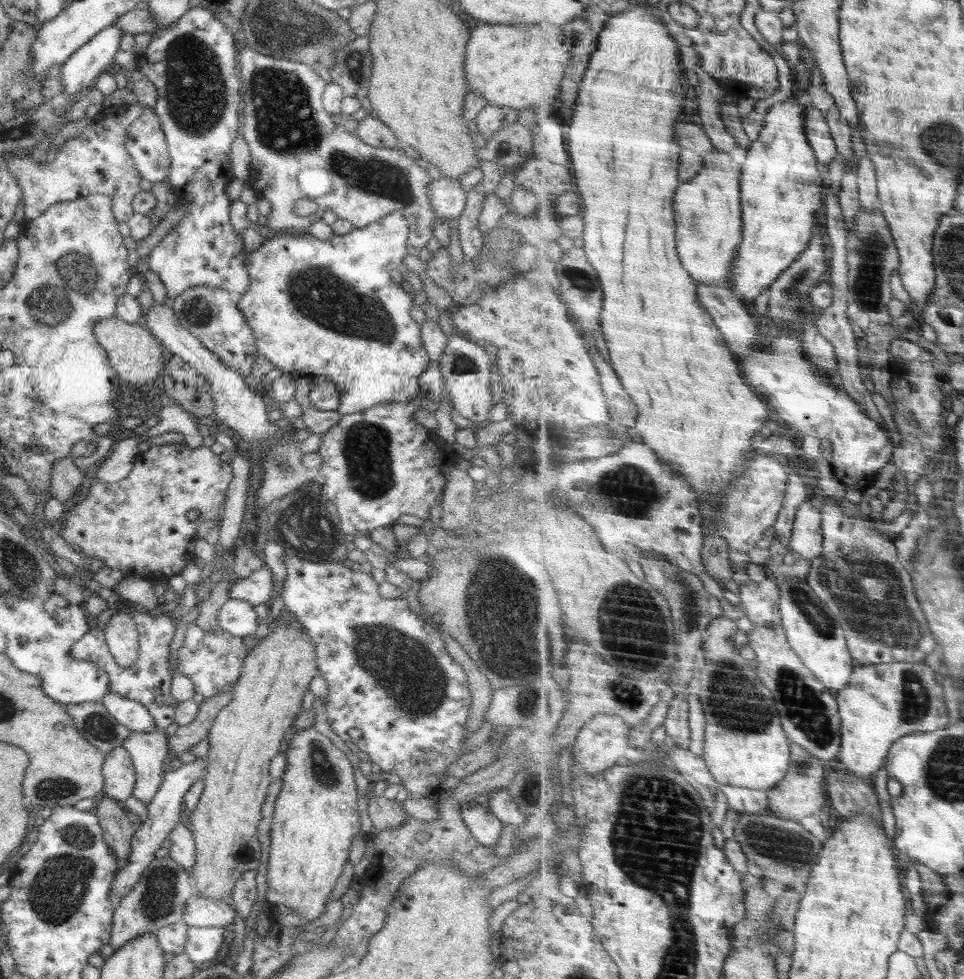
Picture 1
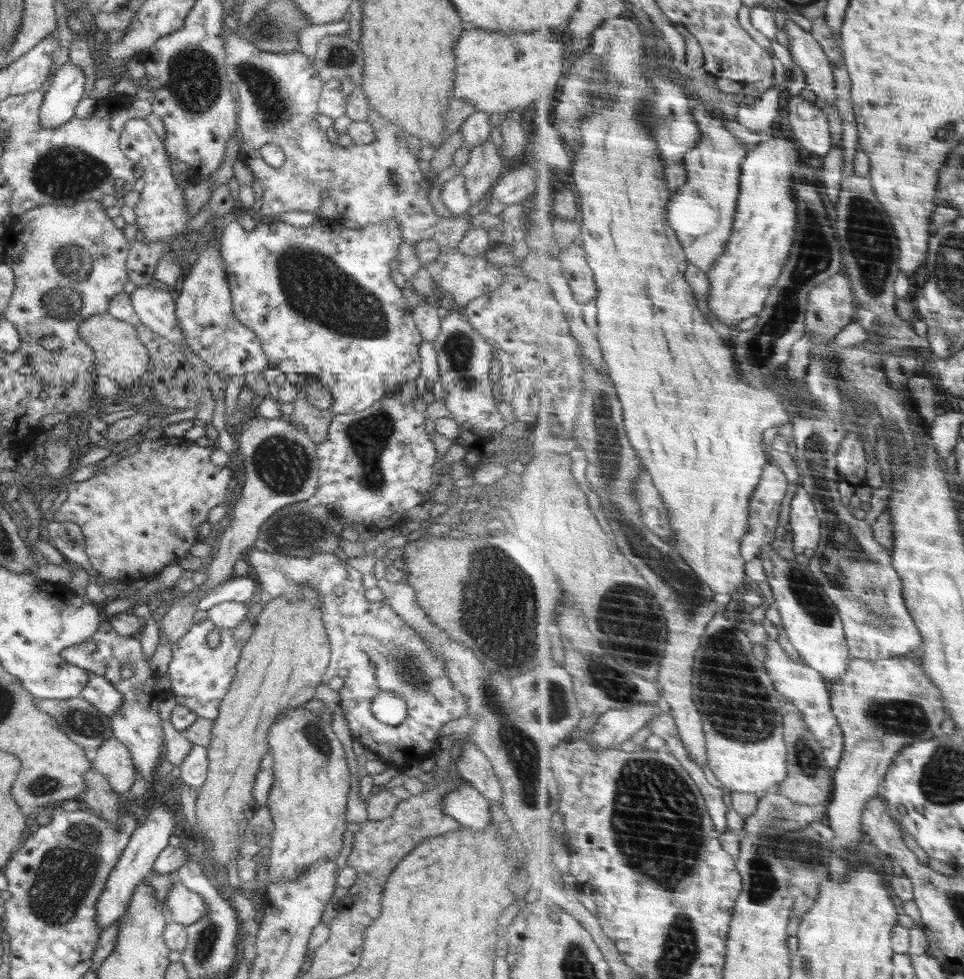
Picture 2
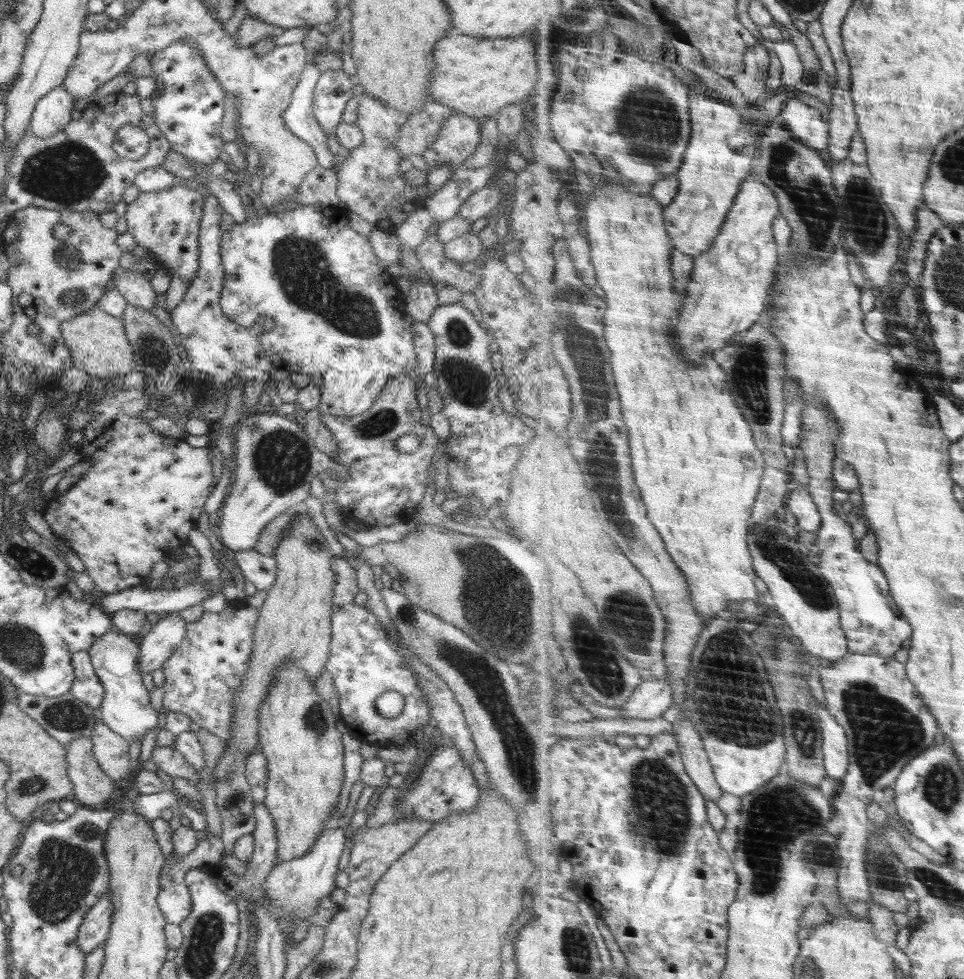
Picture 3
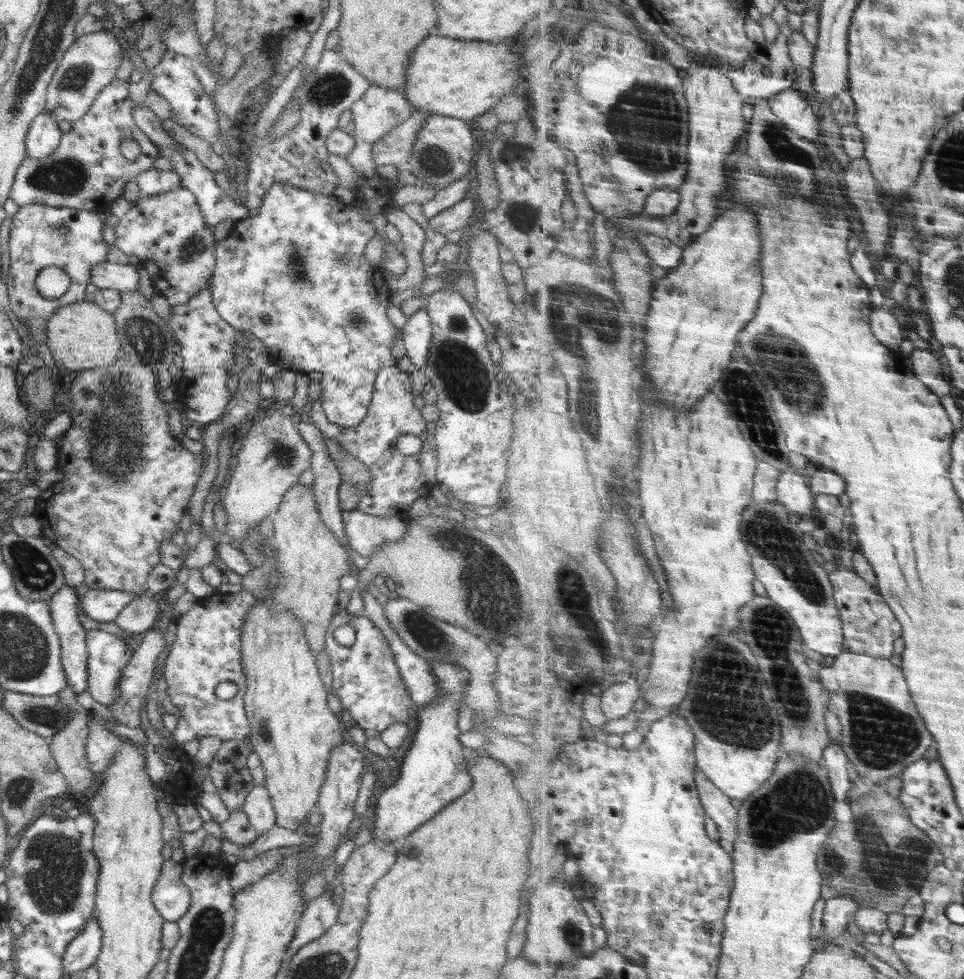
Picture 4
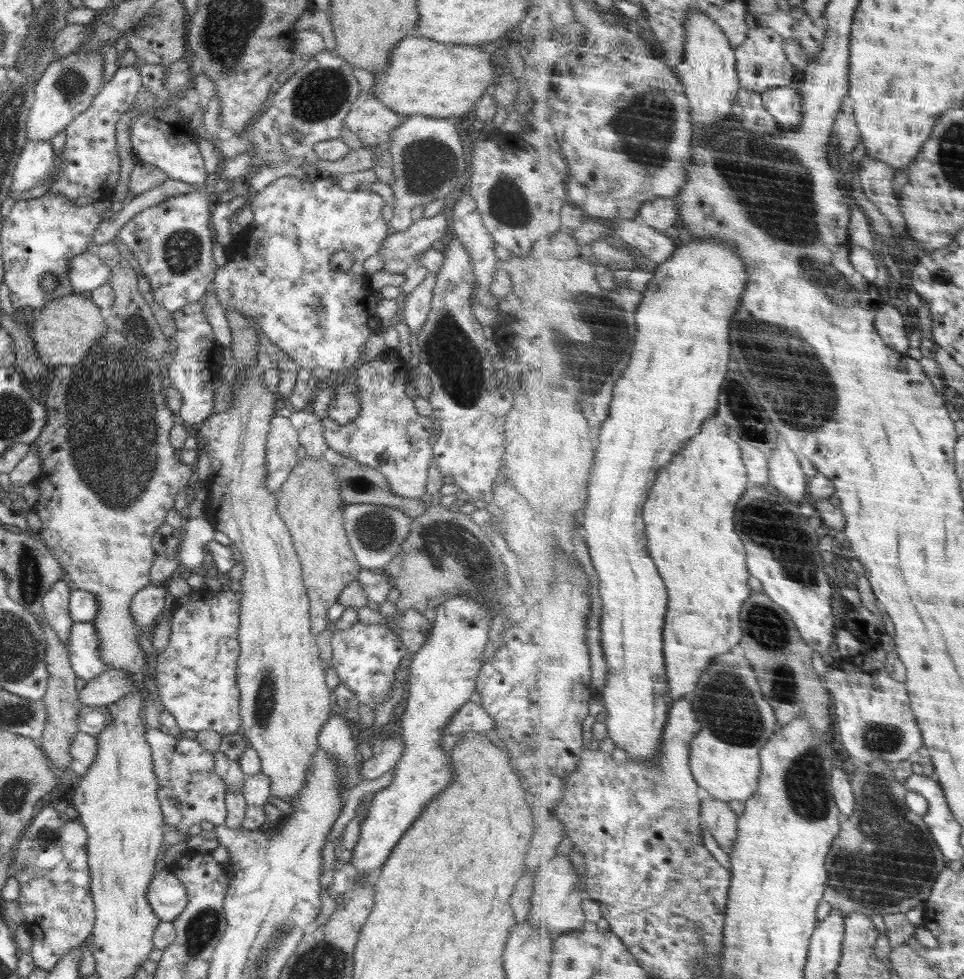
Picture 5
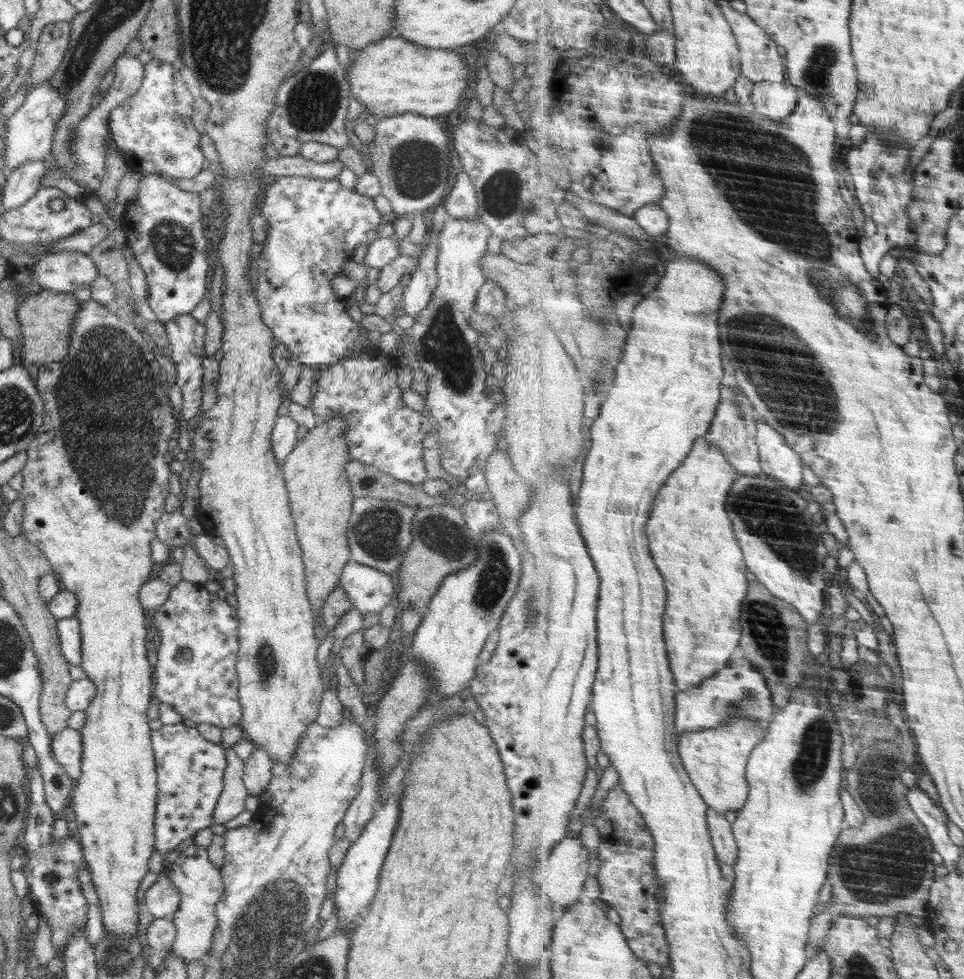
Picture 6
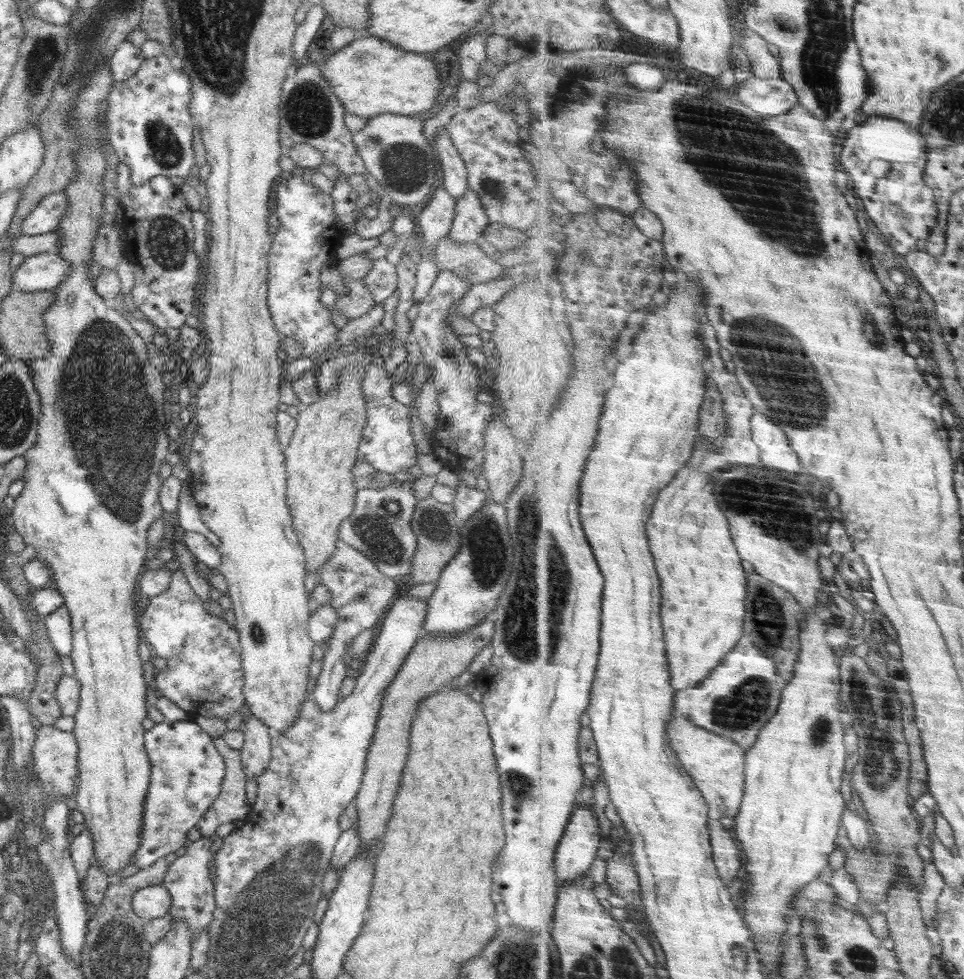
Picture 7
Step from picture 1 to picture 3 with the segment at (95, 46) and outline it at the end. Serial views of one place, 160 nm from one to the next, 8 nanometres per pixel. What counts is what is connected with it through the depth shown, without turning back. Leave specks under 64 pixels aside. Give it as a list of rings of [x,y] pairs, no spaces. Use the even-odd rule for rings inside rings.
[[[64,84],[57,85],[48,92],[48,95],[38,100],[30,120],[29,130],[40,139],[54,137],[73,120],[74,104],[74,99],[70,97],[70,92],[64,89]]]

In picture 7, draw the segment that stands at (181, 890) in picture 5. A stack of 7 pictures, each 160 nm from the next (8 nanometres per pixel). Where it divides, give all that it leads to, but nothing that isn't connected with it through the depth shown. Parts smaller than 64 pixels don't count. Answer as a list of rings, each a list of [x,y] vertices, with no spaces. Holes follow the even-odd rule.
[[[164,885],[147,886],[132,897],[133,911],[144,920],[168,917],[172,899]]]

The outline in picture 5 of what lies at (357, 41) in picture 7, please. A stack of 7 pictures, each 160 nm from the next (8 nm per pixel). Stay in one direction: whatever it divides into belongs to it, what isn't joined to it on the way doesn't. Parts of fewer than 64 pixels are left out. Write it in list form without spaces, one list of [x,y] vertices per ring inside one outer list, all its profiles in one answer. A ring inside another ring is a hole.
[[[406,36],[391,50],[386,73],[374,74],[378,84],[373,86],[376,99],[384,107],[400,116],[426,116],[430,118],[458,120],[469,117],[474,112],[474,104],[487,92],[496,80],[496,69],[490,61],[490,54],[478,46],[462,46],[458,44],[438,44],[428,38]]]

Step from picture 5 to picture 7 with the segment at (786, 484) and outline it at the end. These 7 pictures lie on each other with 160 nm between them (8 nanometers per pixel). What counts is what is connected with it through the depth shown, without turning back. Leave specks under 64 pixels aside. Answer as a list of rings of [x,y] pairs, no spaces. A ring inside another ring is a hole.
[[[756,411],[752,417],[754,440],[763,452],[764,464],[788,470],[792,474],[804,474],[802,462],[797,450],[794,450],[792,441],[787,432],[778,424],[774,424],[762,411]]]

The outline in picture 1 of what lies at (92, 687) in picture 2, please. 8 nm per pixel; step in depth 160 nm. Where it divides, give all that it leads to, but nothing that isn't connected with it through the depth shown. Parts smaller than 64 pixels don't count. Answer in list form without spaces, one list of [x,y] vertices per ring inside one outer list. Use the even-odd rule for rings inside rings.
[[[111,691],[102,698],[101,702],[113,720],[117,720],[131,731],[143,733],[159,731],[149,710],[142,704],[126,698],[122,699]]]

